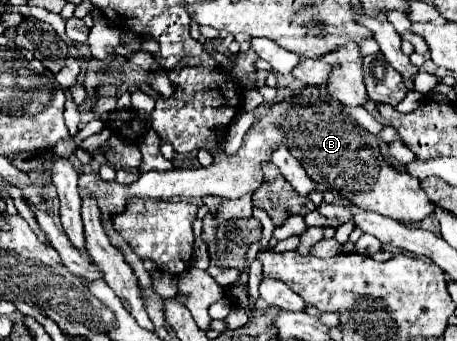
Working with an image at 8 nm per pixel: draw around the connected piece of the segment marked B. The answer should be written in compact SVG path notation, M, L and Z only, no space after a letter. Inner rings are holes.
M305 86L295 98L289 98L285 102L273 104L267 114L257 120L249 132L243 138L243 146L239 148L237 154L227 156L227 154L219 154L215 156L213 164L203 168L175 168L169 172L145 172L137 178L137 182L129 184L129 186L121 186L117 182L103 182L99 180L95 174L79 174L79 188L81 190L93 190L93 188L101 188L101 192L97 192L97 204L101 214L107 216L115 216L125 212L125 206L133 200L133 198L151 198L151 200L173 200L173 198L203 198L203 196L221 196L221 198L241 198L247 192L257 190L257 186L261 186L261 162L263 160L271 160L271 152L283 142L291 154L307 168L309 178L313 178L315 182L321 182L323 186L327 186L329 190L339 192L341 196L345 196L351 204L359 206L361 210L369 210L369 212L379 212L383 216L389 216L393 220L399 222L419 222L427 216L433 214L435 204L429 202L427 194L421 190L419 180L411 178L405 170L395 170L391 168L383 156L379 154L379 142L375 138L375 134L365 132L361 126L357 126L355 122L351 122L347 116L341 114L339 110L341 102L339 100L331 100L331 102L323 102L319 98L319 86Z

